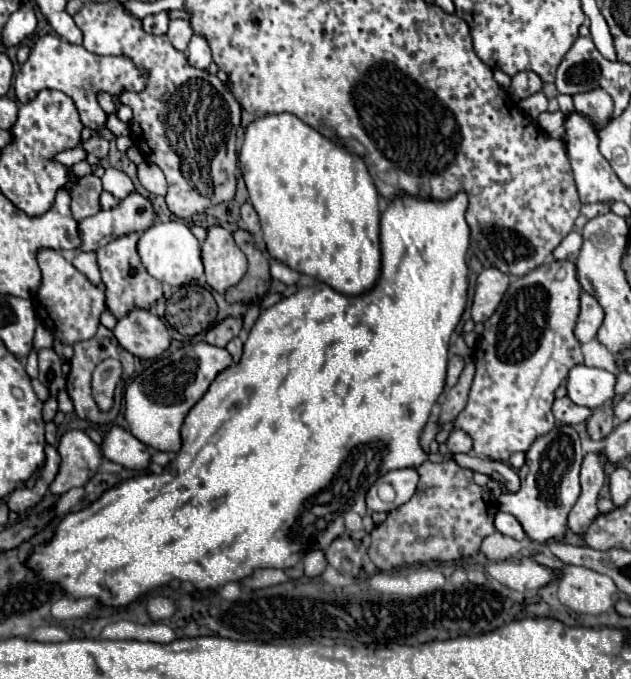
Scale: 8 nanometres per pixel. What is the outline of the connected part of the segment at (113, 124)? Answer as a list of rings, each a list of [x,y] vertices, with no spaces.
[[[110,114],[110,116],[108,116],[106,126],[108,126],[116,136],[130,136],[130,126],[128,126],[126,122],[122,122],[116,114]]]

